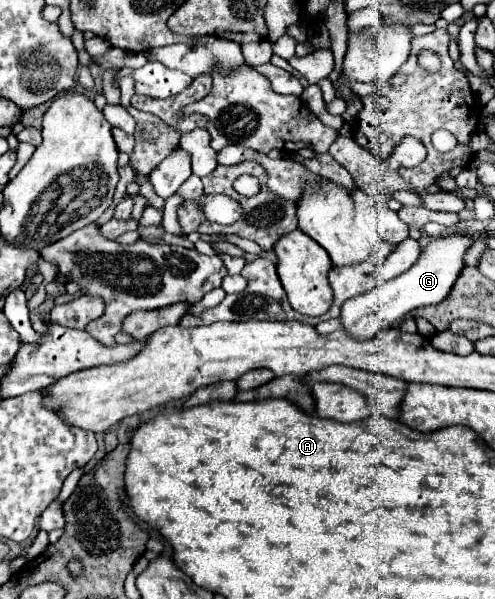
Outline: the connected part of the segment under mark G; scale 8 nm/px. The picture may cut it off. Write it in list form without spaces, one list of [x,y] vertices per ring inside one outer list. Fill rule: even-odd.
[[[460,232],[446,238],[432,240],[422,250],[418,262],[410,270],[344,302],[340,312],[340,322],[344,332],[348,332],[356,340],[368,340],[368,338],[374,338],[380,330],[390,328],[396,320],[402,320],[410,310],[444,300],[454,280],[458,278],[460,270],[464,268],[462,258],[464,258],[464,252],[470,248],[470,244],[472,244],[472,238]]]

